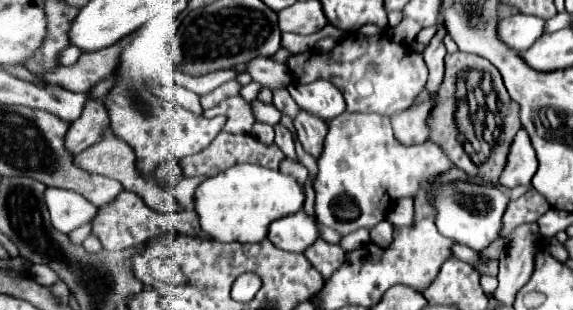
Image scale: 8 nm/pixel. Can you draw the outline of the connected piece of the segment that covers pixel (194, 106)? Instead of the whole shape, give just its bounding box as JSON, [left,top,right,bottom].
[174,88,202,114]

